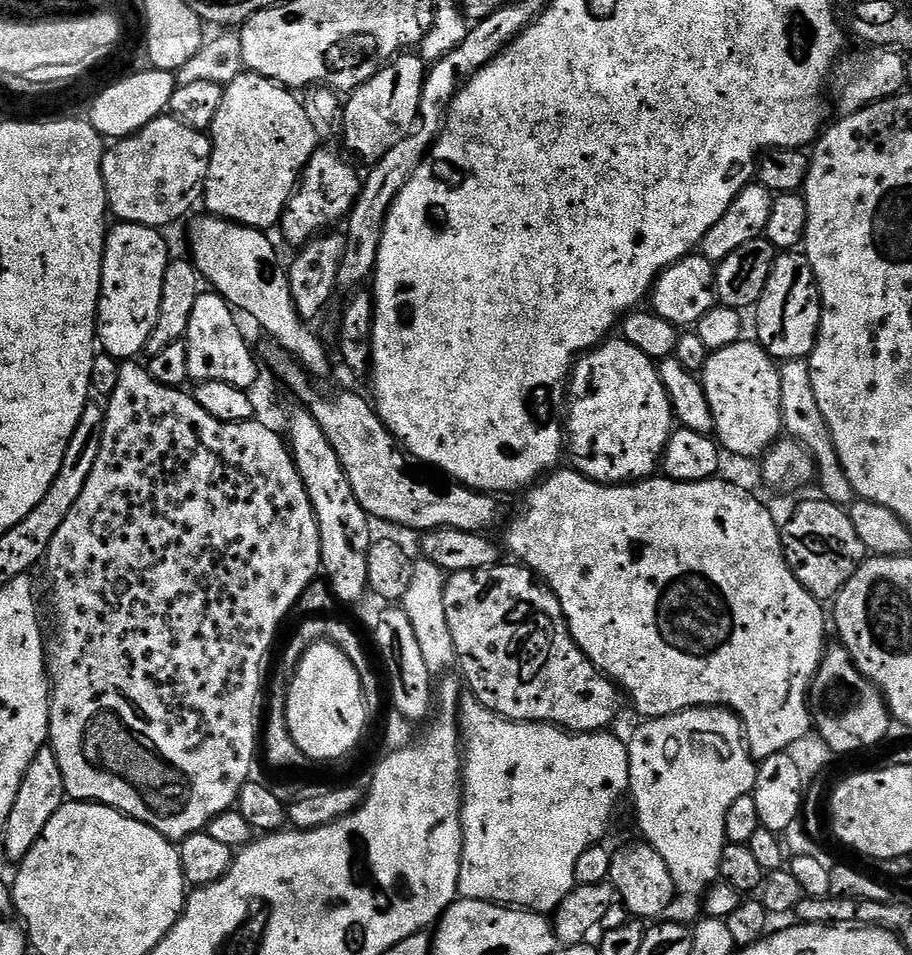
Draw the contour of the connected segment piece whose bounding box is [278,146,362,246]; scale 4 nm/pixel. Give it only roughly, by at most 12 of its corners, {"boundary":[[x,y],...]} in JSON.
{"boundary":[[317,147],[279,231],[295,246],[345,219],[359,176]]}

